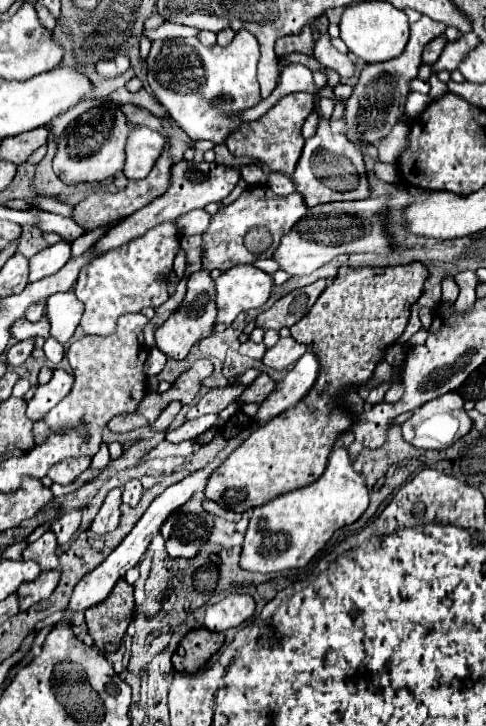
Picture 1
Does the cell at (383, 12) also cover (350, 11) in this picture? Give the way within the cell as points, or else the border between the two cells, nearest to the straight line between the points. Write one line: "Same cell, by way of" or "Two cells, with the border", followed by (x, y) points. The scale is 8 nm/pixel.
Same cell, by way of (366, 12)

